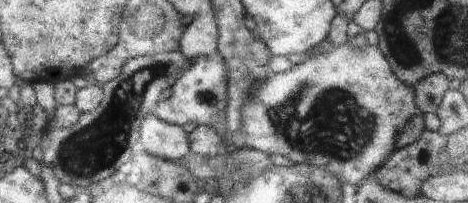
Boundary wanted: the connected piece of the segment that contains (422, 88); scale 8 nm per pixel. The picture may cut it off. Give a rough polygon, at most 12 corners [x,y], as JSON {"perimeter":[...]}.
{"perimeter":[[434,72],[415,86],[421,115],[438,113],[450,79]]}

